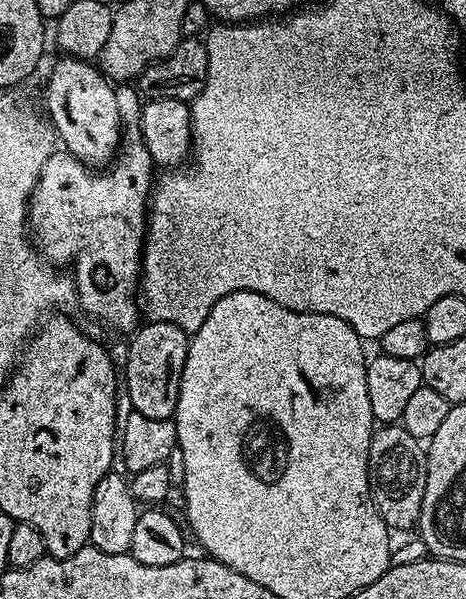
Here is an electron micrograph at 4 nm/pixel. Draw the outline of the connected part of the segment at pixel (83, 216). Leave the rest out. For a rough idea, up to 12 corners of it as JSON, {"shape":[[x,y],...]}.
{"shape":[[115,86],[122,142],[97,173],[65,149],[28,204],[77,306],[133,332],[156,164],[143,96]]}

